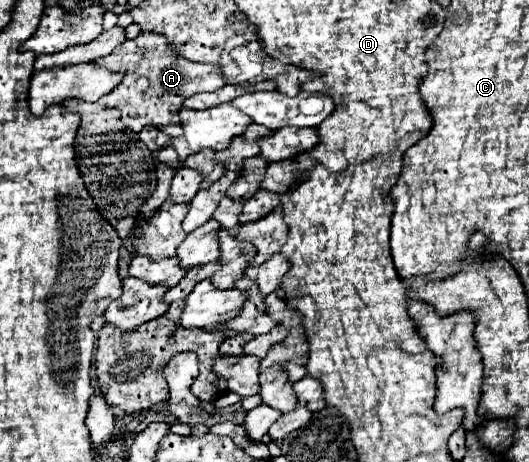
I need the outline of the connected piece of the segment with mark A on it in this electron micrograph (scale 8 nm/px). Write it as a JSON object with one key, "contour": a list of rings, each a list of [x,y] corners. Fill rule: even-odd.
{"contour":[[[140,33],[136,39],[124,41],[120,47],[114,49],[114,53],[110,53],[108,57],[102,57],[94,63],[100,67],[108,67],[112,71],[124,73],[124,81],[110,95],[102,97],[100,103],[120,109],[124,125],[132,131],[140,131],[142,127],[152,123],[152,125],[160,127],[160,131],[164,131],[166,135],[178,137],[178,135],[182,135],[178,113],[182,109],[184,99],[188,99],[196,93],[202,93],[202,91],[216,91],[226,85],[220,67],[210,65],[210,63],[194,63],[194,61],[188,61],[188,59],[176,55],[176,51],[170,49],[168,39],[164,39],[164,35],[156,35],[156,33]],[[140,77],[148,79],[146,91],[136,91],[136,87],[134,87],[136,79],[140,79]]]}

